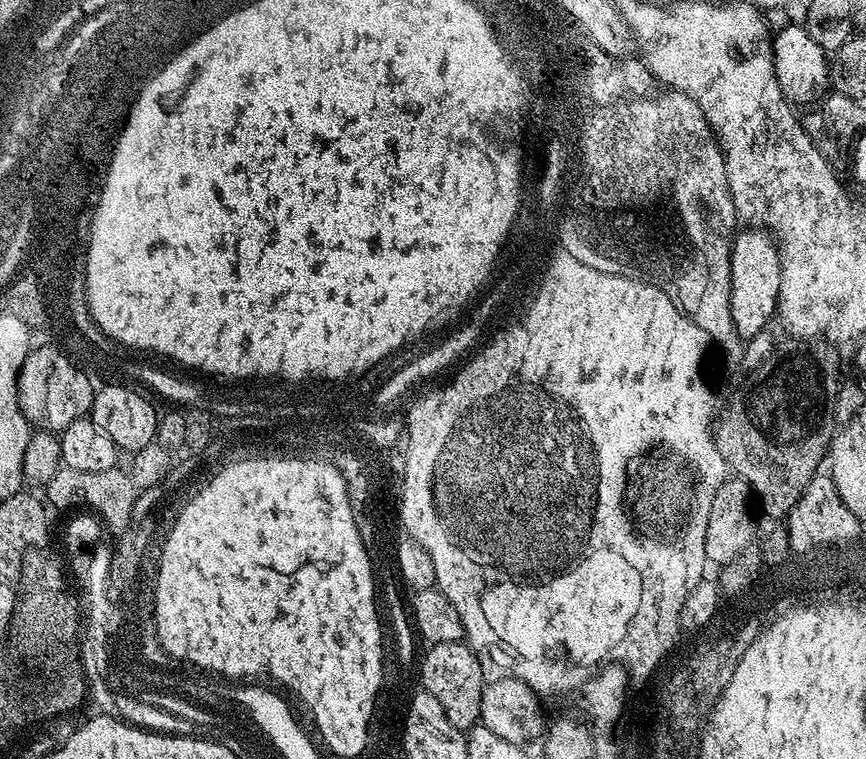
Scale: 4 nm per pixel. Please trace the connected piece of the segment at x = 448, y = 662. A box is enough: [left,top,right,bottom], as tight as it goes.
[418,642,486,733]

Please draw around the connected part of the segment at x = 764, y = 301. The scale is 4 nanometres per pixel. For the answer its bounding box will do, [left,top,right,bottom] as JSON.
[730,230,780,337]

